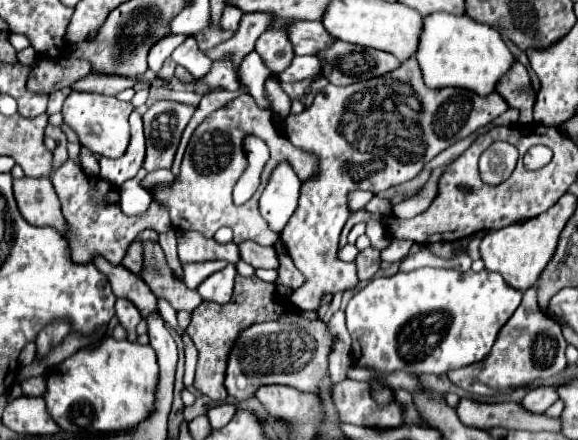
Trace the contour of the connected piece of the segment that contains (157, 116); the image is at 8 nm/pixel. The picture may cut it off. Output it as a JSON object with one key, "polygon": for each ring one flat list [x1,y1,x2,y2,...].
{"polygon":[[156,101,142,115,146,135,146,171,170,169,180,135,196,107,178,101]]}

